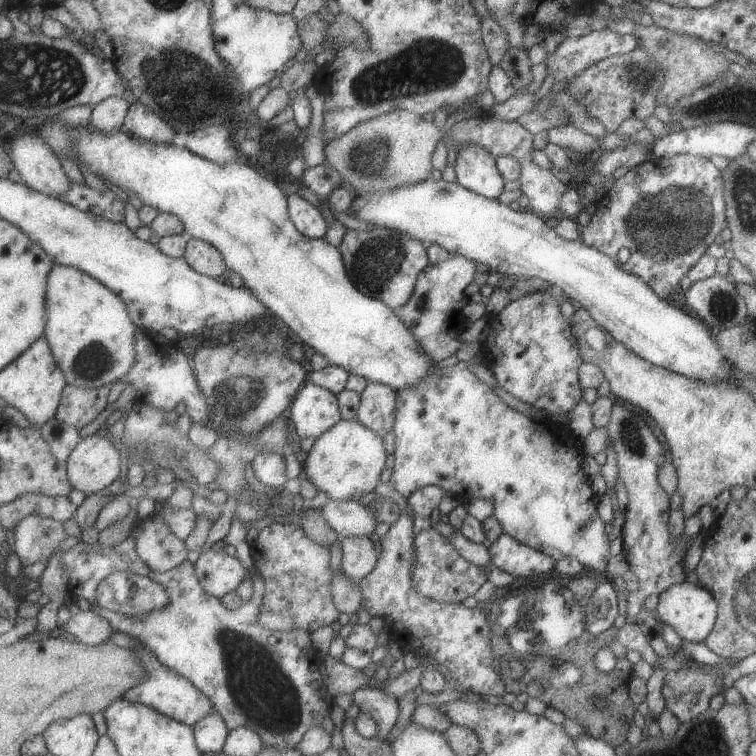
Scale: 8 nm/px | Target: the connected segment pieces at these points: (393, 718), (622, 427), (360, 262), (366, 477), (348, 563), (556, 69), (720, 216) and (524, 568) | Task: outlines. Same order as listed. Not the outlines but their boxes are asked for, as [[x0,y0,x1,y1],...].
[[353,686,399,744],[605,399,689,617],[338,227,431,311],[303,419,393,500],[342,536,379,580],[545,28,638,82],[579,154,727,300],[490,533,554,578]]

